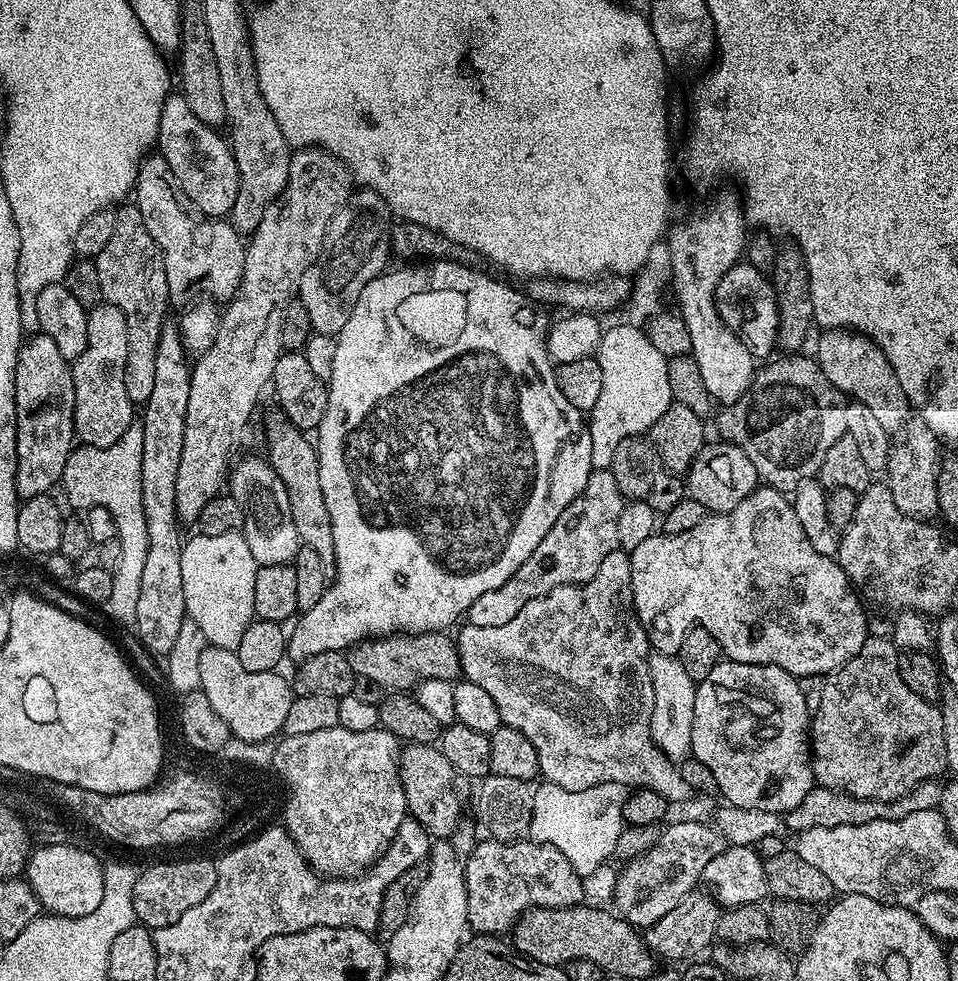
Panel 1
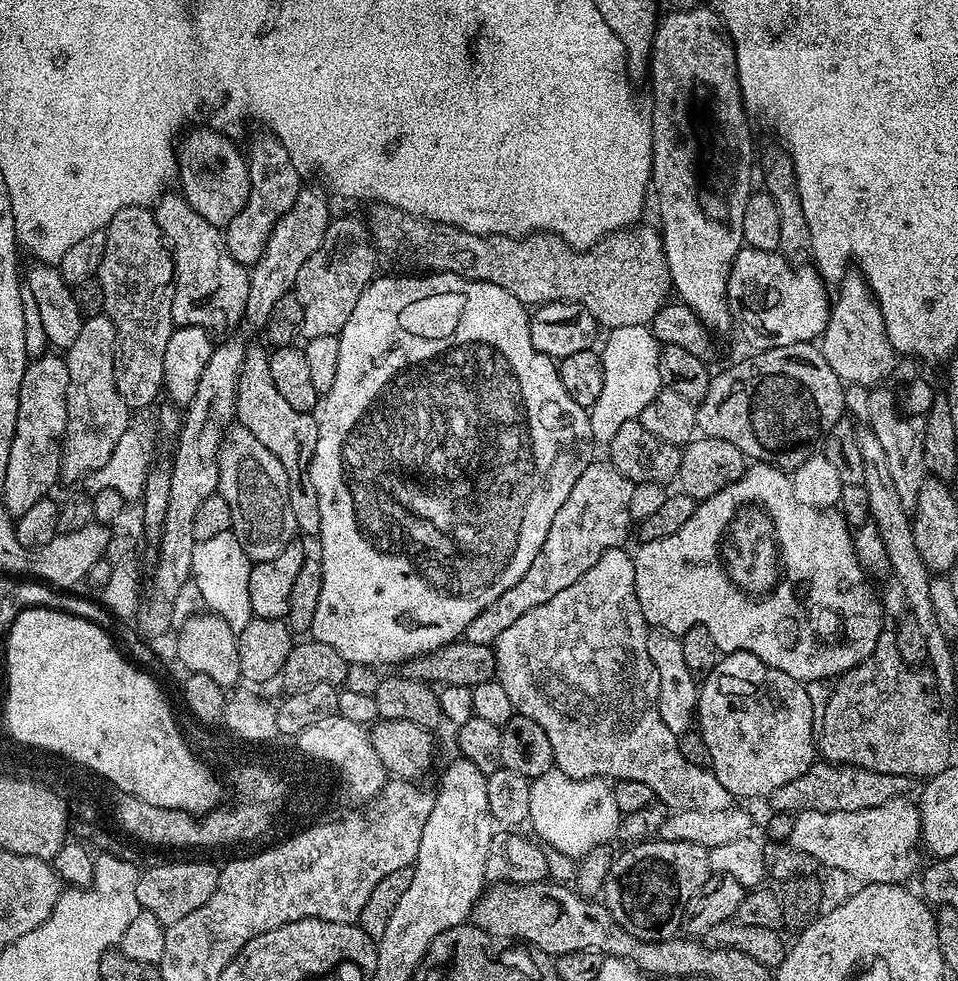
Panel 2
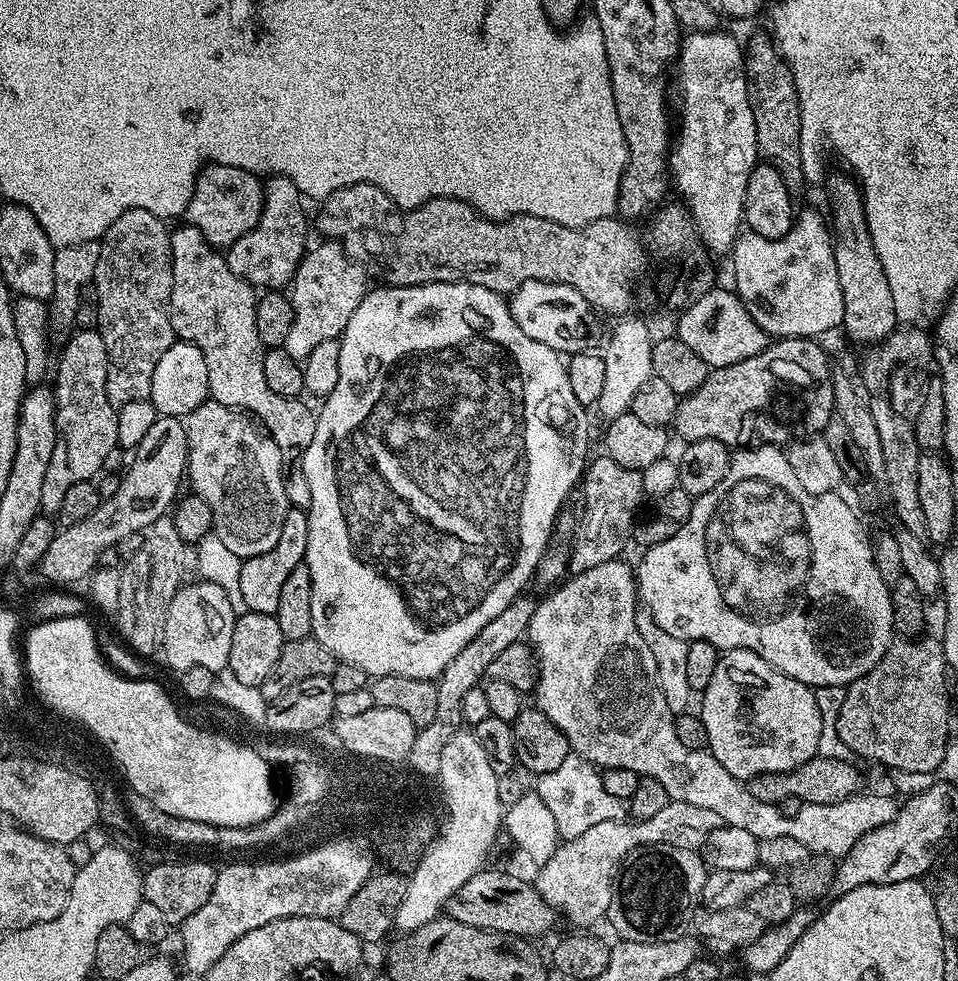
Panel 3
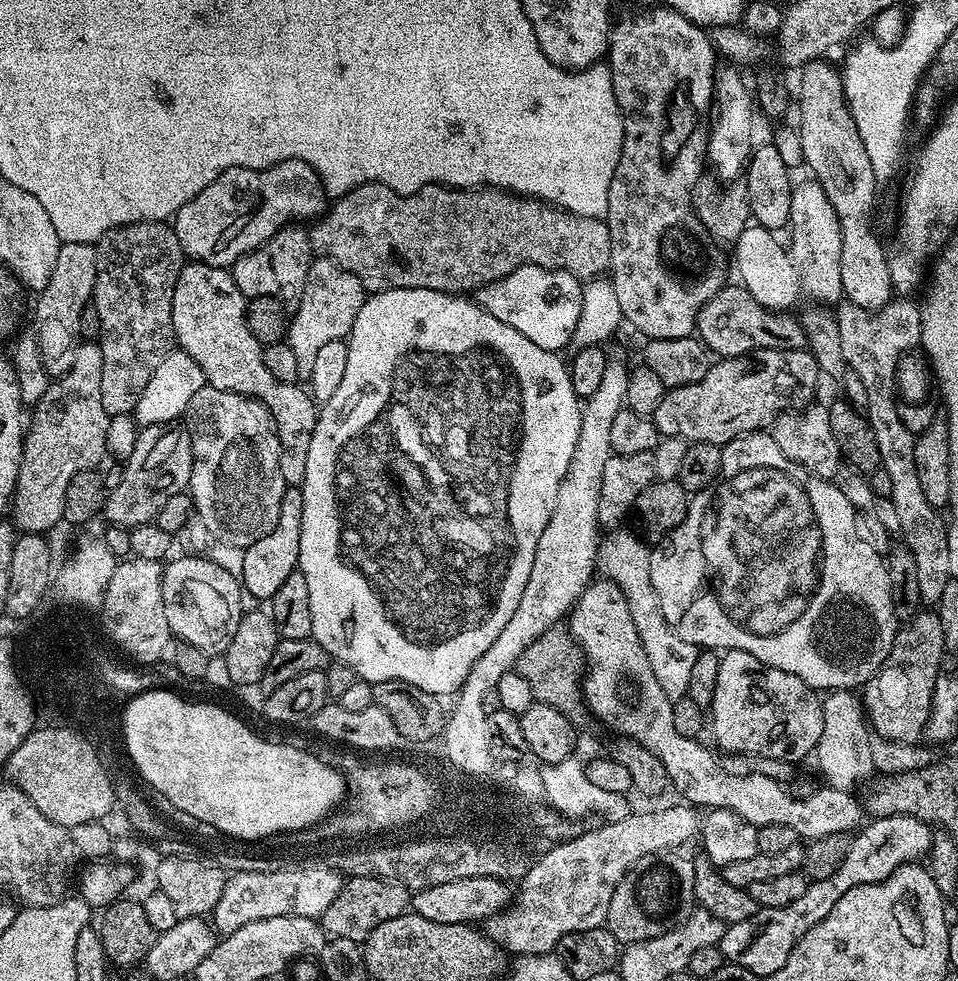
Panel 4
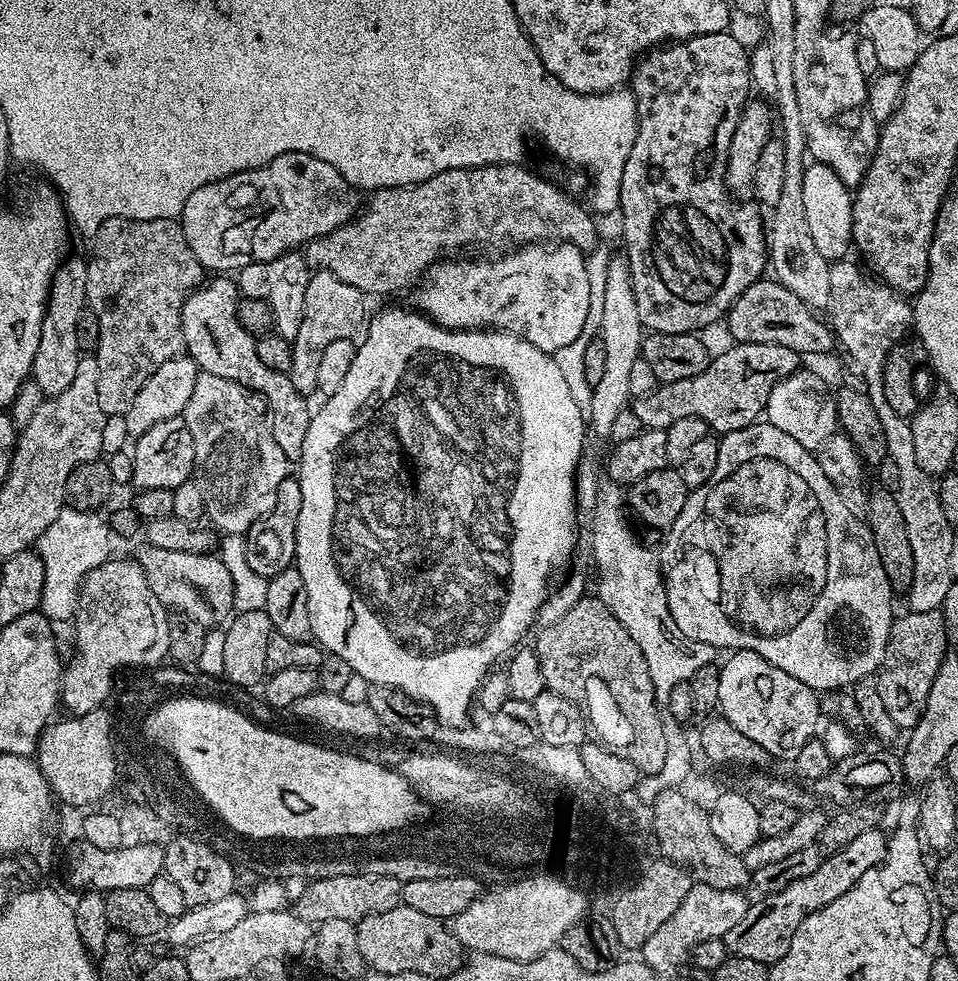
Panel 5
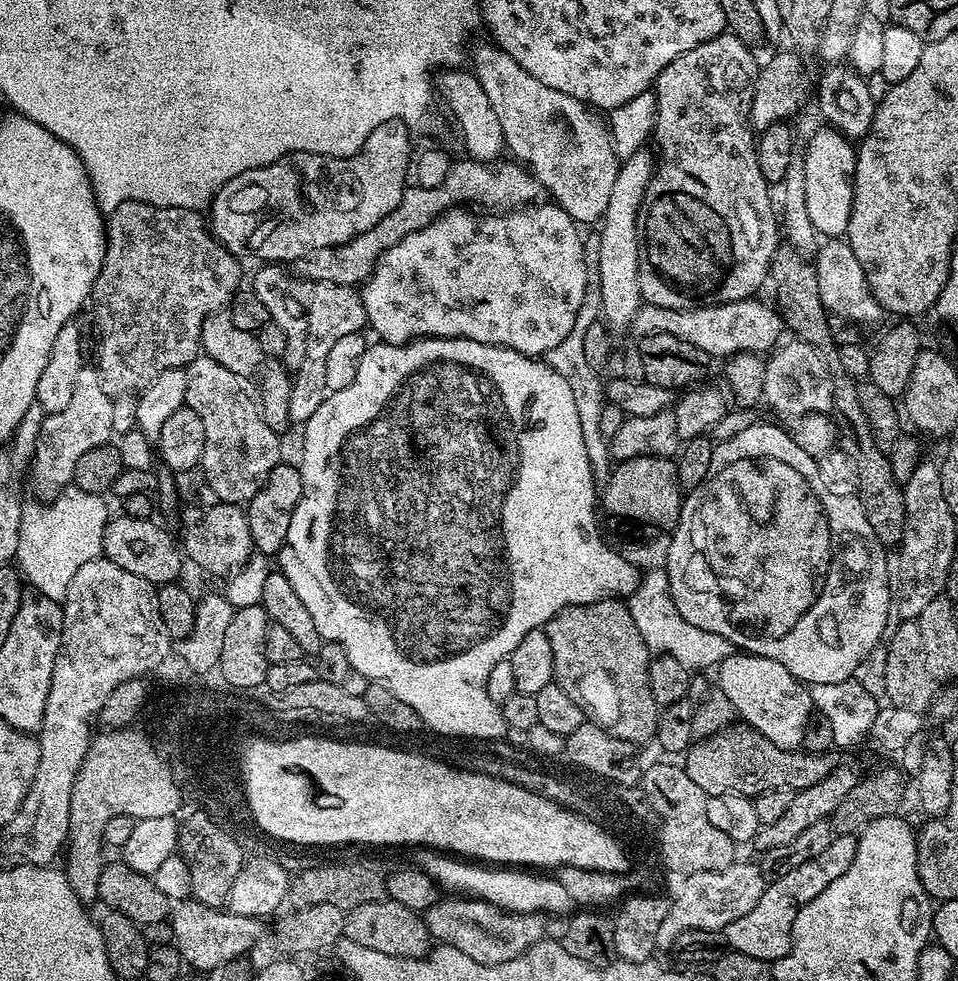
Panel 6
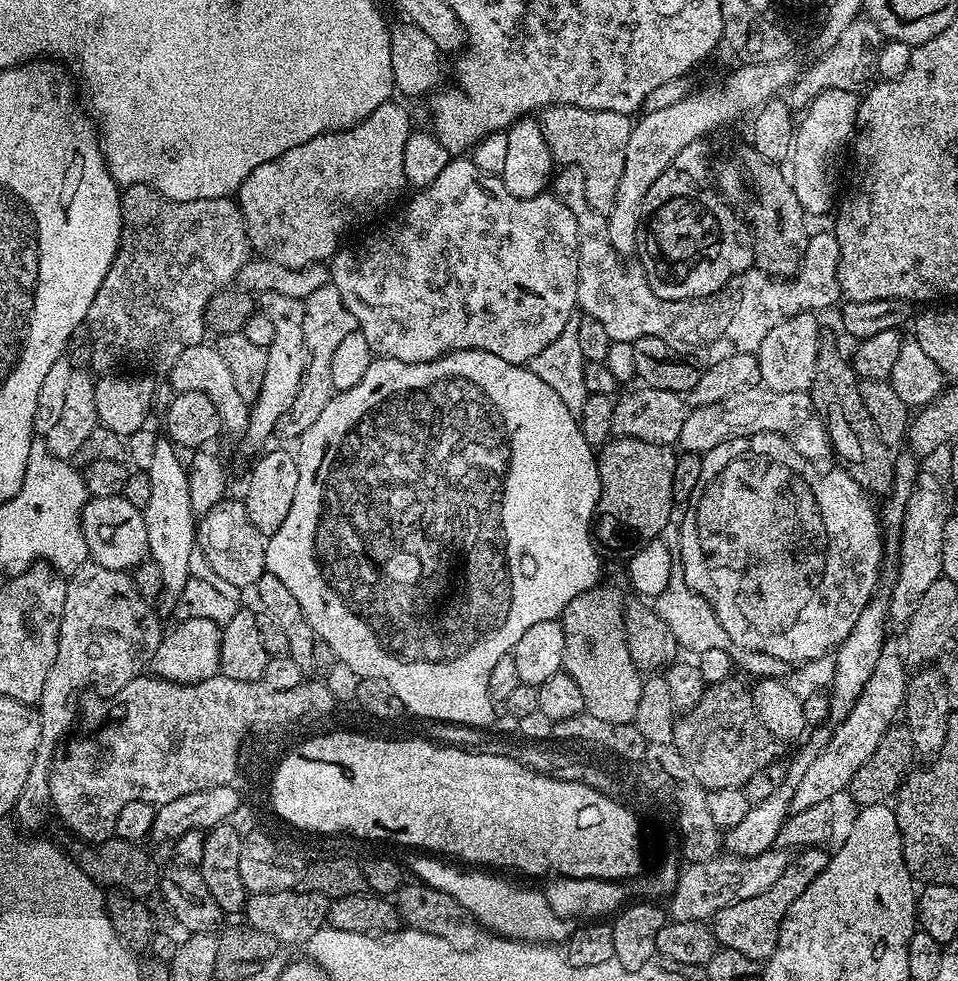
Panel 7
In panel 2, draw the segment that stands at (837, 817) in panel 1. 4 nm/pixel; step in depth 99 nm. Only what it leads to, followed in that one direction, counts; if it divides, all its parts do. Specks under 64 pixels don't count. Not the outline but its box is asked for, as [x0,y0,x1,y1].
[766,762,917,812]

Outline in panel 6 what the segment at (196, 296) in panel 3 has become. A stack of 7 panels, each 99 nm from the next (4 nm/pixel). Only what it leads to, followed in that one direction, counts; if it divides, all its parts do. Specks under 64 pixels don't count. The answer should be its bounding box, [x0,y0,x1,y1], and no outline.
[200,310,292,434]

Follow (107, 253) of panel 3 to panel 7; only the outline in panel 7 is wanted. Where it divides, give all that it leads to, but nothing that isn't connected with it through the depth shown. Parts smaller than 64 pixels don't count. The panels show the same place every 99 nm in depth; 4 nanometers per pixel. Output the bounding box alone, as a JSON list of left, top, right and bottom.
[86,184,253,374]

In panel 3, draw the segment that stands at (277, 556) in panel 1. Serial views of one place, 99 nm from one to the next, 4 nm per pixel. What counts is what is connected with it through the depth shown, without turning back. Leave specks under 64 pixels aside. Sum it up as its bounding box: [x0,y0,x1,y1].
[185,398,291,560]

